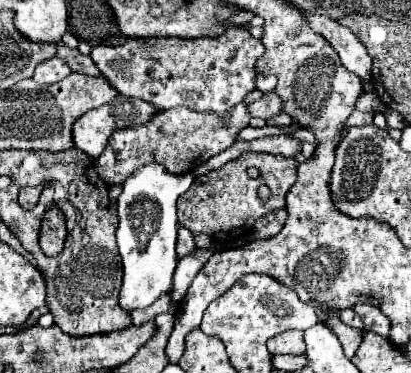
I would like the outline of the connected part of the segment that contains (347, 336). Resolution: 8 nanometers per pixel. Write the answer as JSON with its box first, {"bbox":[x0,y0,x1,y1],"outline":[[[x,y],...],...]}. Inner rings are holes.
{"bbox":[318,313,362,357],"outline":[[[318,313],[318,319],[320,319],[324,325],[328,325],[328,327],[334,331],[334,335],[338,335],[338,339],[340,339],[340,343],[342,343],[342,347],[344,347],[344,353],[346,353],[348,357],[352,357],[352,355],[356,353],[358,345],[362,342],[362,331],[352,327],[346,327],[342,321],[336,321],[334,317],[326,321],[326,315],[324,315],[324,313]]]}

